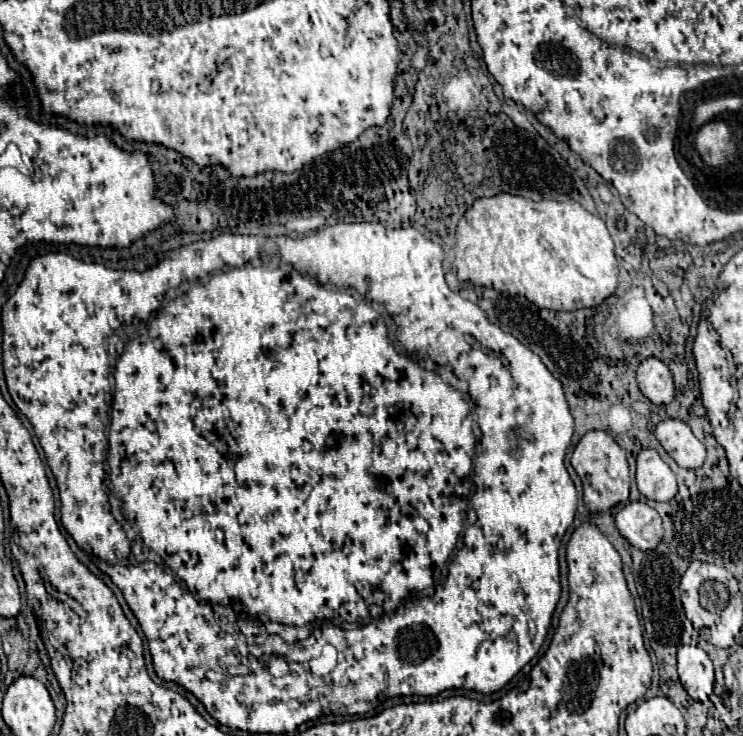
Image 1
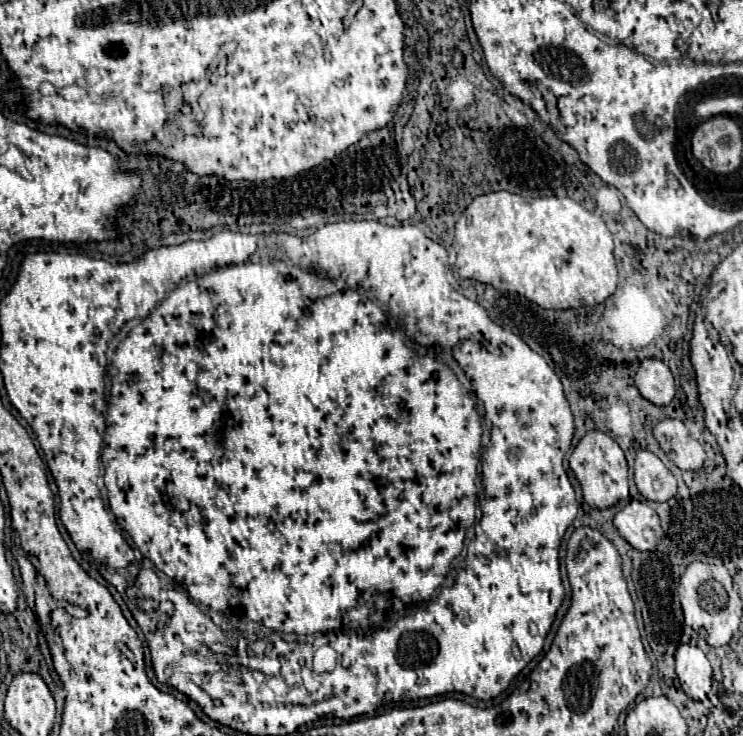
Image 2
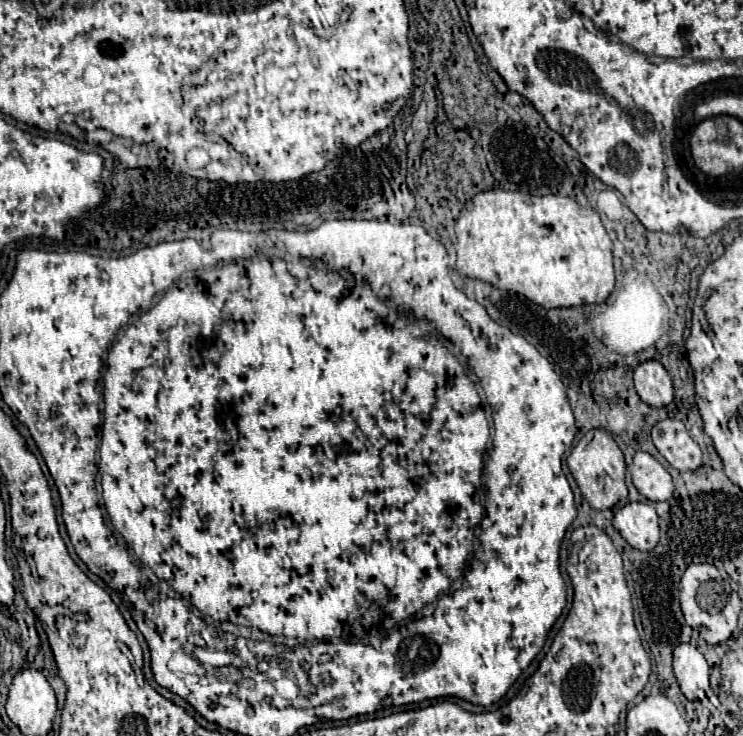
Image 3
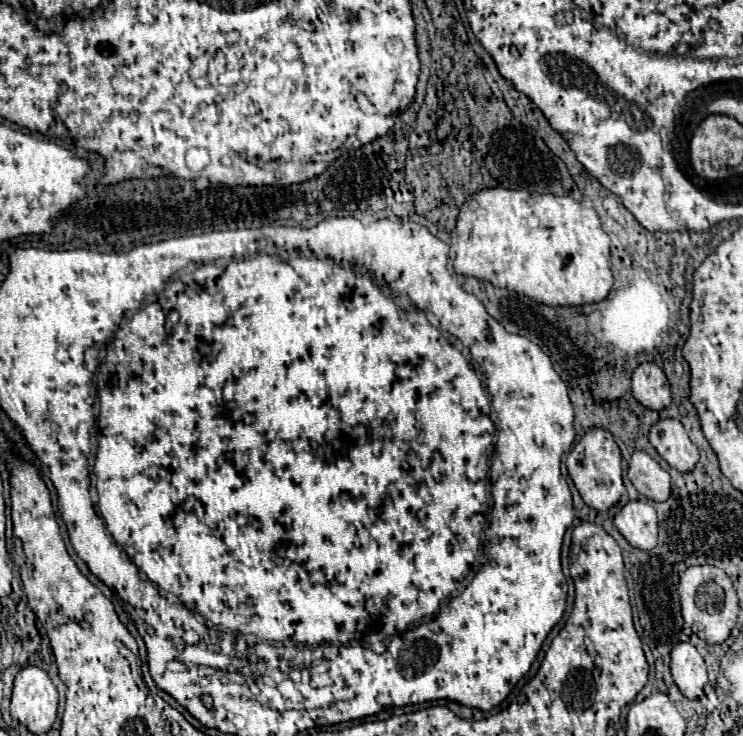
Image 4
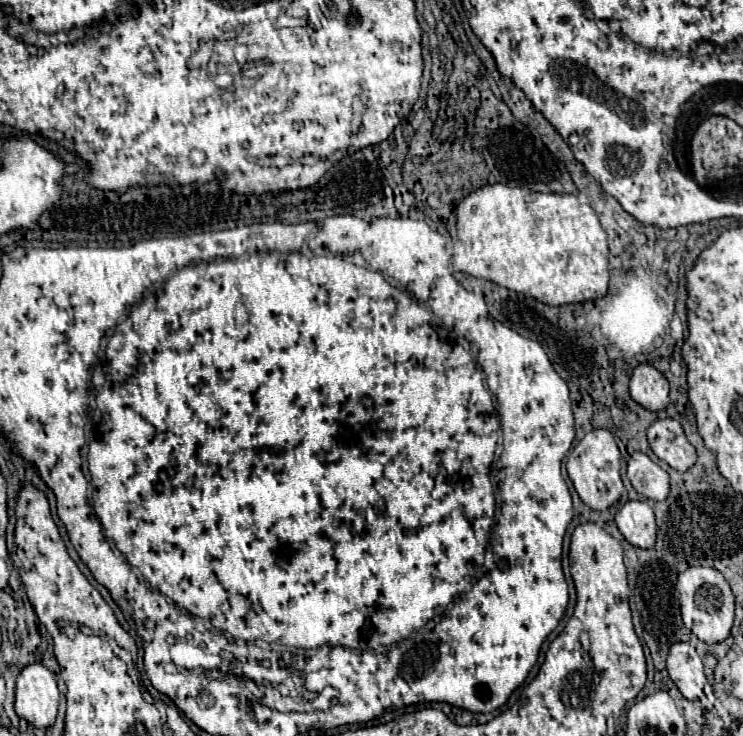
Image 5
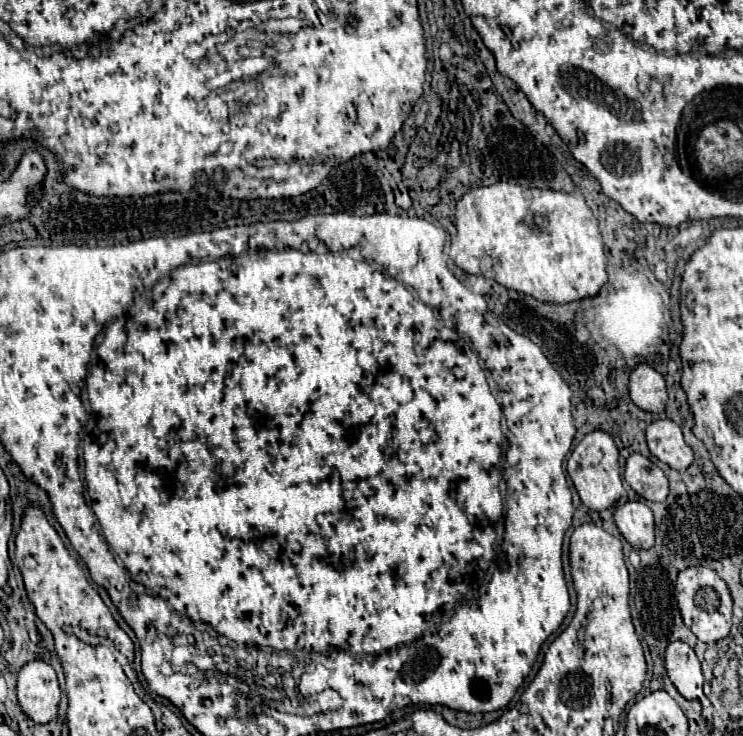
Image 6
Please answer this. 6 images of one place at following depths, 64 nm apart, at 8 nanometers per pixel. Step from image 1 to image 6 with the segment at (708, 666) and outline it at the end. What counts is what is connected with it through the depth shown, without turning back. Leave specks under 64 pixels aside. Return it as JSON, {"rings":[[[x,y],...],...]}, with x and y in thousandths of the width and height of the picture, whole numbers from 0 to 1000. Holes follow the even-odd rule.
{"rings":[[[902,872],[894,889],[896,897],[896,913],[910,932],[910,938],[923,948],[923,951],[950,951],[945,940],[945,910],[942,899],[934,889],[934,883],[921,875],[921,872]]]}

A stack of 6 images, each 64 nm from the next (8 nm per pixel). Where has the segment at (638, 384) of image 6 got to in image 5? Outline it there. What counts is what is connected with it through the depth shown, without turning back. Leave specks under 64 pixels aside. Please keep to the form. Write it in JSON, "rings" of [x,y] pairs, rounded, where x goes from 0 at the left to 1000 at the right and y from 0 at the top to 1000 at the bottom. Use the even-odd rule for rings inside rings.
{"rings":[[[861,495],[848,514],[848,538],[864,554],[888,560],[899,552],[899,519],[880,497]]]}

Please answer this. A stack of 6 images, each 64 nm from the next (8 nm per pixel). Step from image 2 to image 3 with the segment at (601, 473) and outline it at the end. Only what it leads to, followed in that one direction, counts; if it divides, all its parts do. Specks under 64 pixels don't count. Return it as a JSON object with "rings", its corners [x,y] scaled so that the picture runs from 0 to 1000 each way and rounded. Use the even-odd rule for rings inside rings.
{"rings":[[[794,584],[786,590],[786,595],[770,609],[764,620],[764,639],[770,641],[786,679],[802,690],[802,693],[818,693],[824,690],[834,677],[845,674],[843,658],[840,658],[840,644],[843,644],[843,630],[840,630],[840,617],[834,614],[832,603],[821,592],[821,587],[813,584]]]}

